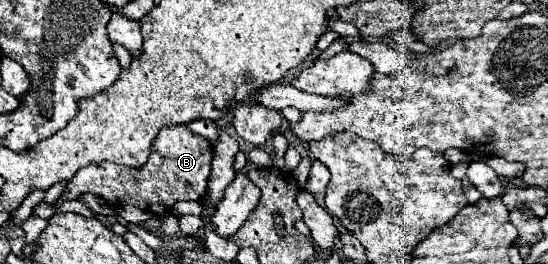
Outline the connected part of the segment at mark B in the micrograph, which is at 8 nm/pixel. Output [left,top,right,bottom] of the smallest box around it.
[63,126,213,214]

